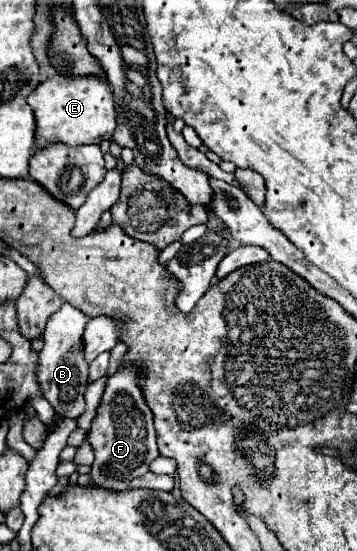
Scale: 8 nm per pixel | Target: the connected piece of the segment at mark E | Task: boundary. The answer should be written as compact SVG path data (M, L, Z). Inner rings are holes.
M54 76L48 78L26 98L36 112L36 148L44 148L48 142L66 142L68 146L78 144L100 144L114 136L116 130L116 104L114 88L106 78L100 76Z

